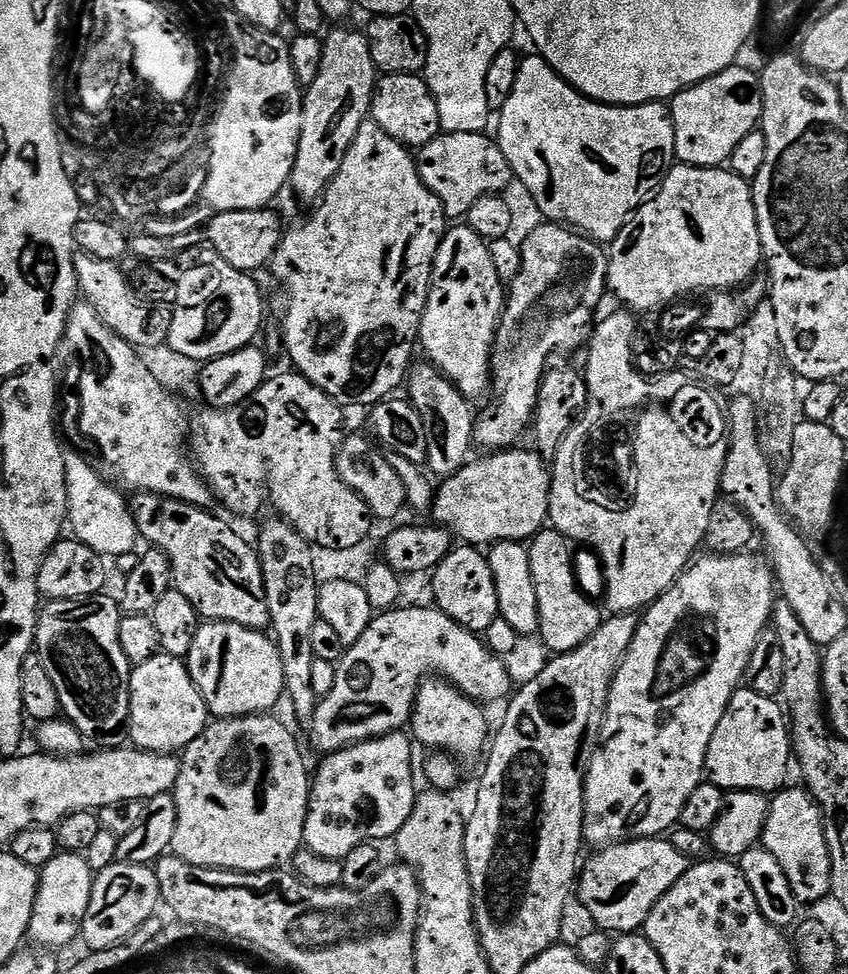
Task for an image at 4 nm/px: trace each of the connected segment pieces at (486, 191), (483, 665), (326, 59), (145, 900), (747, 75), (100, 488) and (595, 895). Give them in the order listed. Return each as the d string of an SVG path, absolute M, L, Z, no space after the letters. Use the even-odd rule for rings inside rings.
M444 132L436 136L426 147L419 149L416 156L416 169L422 182L442 202L445 217L456 222L459 218L467 217L468 211L478 202L478 198L486 198L497 194L507 193L507 188L514 184L512 167L506 162L506 154L502 154L499 143L492 140L484 132Z
M397 606L373 615L370 626L366 626L366 634L362 634L362 638L358 638L358 642L354 642L345 651L336 665L334 690L330 690L330 694L317 703L316 713L312 716L310 731L313 746L320 754L331 754L349 748L351 744L361 744L391 732L401 731L411 721L420 686L429 677L447 680L452 687L477 702L504 702L514 692L514 683L503 659L493 654L477 633L464 628L435 606Z
M337 28L340 29L325 35L316 80L303 93L302 130L290 181L291 191L296 191L297 198L312 205L323 199L358 130L367 121L378 79L367 37L361 31Z
M112 863L108 868L95 873L90 906L80 927L80 936L93 952L113 948L116 944L125 943L129 936L133 936L138 926L142 926L142 922L157 915L161 904L158 878L149 865Z
M733 66L698 82L694 87L679 92L670 101L670 111L674 122L674 146L676 158L681 164L693 164L699 168L715 168L729 163L734 154L734 146L746 138L746 134L757 131L764 115L764 95L760 92L760 78L748 68Z
M71 450L64 453L66 466L66 494L68 495L68 519L71 535L81 540L90 550L105 558L124 556L132 552L140 540L140 532L132 517L129 501L115 492L82 457Z
M663 837L627 840L601 849L585 863L576 887L577 899L602 931L619 935L637 933L662 894L691 868L689 857Z

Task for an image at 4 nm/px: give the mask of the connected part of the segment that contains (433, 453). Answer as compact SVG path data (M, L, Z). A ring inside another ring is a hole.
M417 363L406 377L407 399L418 410L428 435L428 463L433 477L447 478L469 463L474 449L474 411L469 397L454 387L447 376L441 374L431 363Z

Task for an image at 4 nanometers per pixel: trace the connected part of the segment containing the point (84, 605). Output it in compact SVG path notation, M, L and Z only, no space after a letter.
M101 594L89 596L87 600L53 600L41 611L36 622L34 648L54 681L54 690L58 690L61 713L89 741L112 736L128 723L130 678L134 664L128 660L119 641L121 619L121 605L115 599L112 601L108 594Z

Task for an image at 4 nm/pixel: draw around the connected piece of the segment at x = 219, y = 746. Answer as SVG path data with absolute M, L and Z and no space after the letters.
M276 714L259 716L235 716L229 720L213 719L204 733L194 742L190 742L182 753L180 773L174 789L178 822L174 826L174 838L170 849L171 855L190 862L190 866L199 868L222 868L225 872L275 872L291 865L294 854L304 844L304 827L308 817L308 795L312 792L310 768L300 753L300 744L296 736L276 717Z

